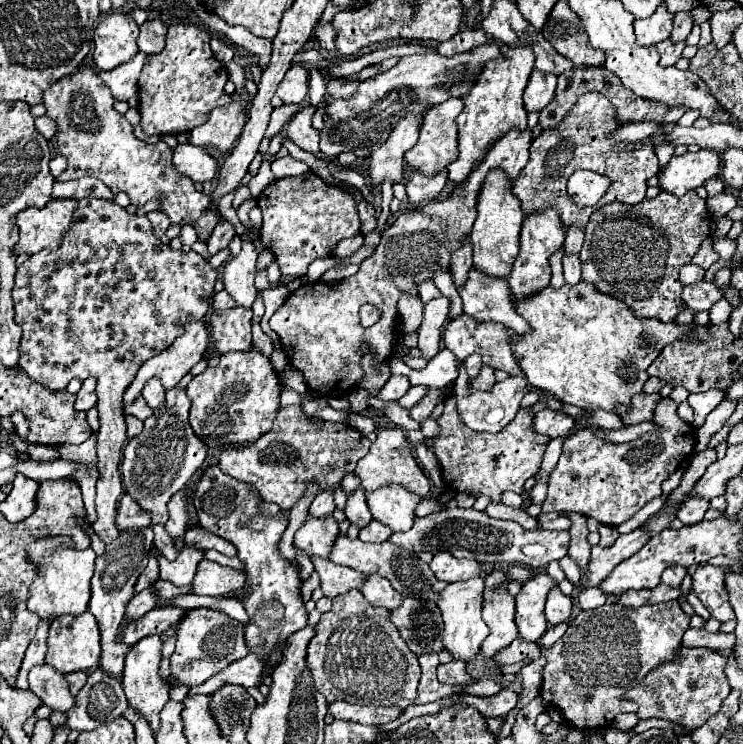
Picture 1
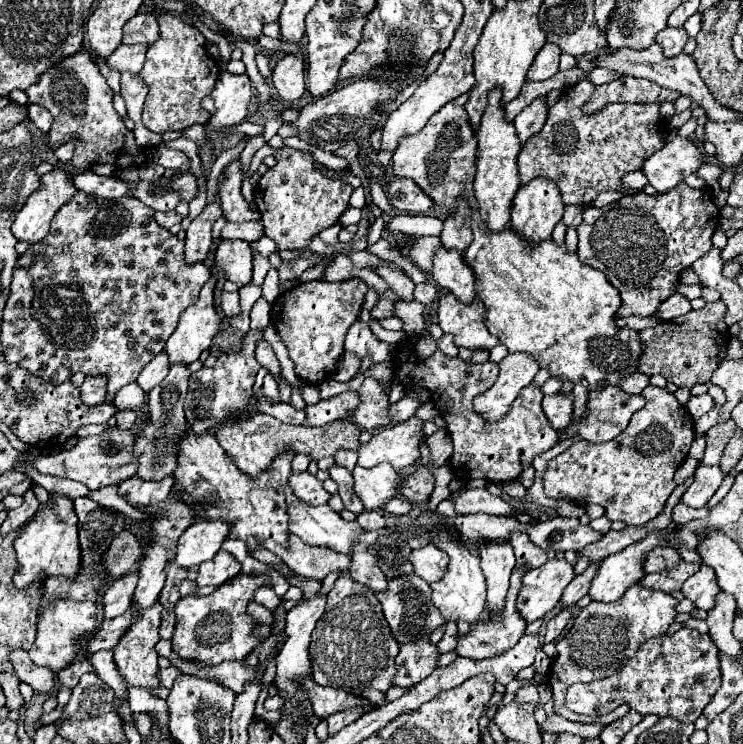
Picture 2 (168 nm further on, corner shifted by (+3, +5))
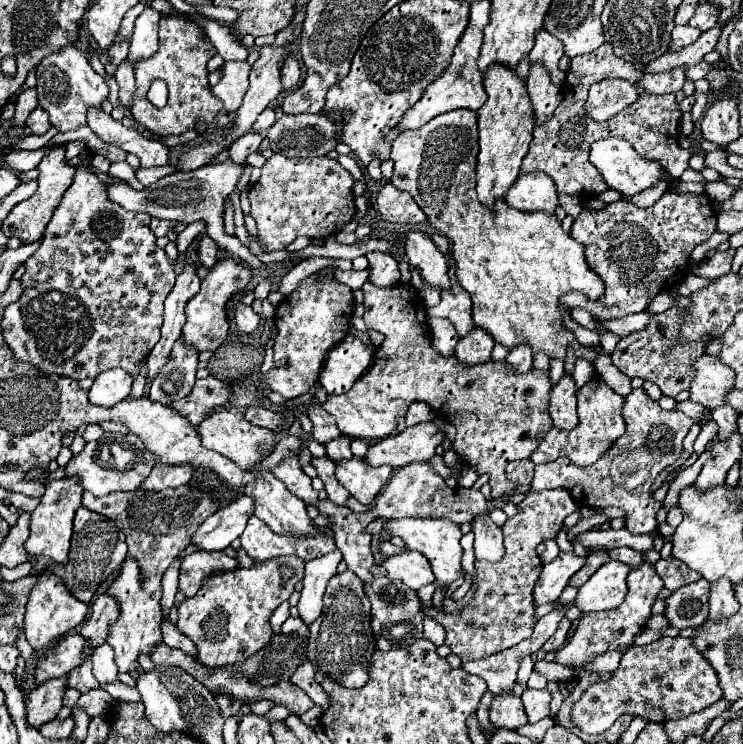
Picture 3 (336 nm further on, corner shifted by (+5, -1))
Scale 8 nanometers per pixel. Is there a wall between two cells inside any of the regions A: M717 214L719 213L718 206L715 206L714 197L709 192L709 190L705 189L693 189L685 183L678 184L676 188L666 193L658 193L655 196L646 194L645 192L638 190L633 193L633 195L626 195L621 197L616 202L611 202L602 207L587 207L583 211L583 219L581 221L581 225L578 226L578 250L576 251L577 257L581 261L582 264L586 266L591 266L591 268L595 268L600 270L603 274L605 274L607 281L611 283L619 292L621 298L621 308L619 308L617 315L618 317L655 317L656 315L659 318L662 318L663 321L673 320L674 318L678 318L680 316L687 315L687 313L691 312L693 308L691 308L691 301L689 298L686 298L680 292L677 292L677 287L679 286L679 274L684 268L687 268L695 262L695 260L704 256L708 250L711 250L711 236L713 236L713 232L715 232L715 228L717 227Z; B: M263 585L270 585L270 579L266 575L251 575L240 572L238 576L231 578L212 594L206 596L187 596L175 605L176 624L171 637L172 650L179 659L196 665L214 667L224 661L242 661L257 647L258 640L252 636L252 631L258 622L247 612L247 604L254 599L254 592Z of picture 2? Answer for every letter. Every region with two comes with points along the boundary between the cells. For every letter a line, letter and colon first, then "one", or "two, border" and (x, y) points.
A: two, border (676, 292), (669, 295), (658, 306), (656, 314)
B: one

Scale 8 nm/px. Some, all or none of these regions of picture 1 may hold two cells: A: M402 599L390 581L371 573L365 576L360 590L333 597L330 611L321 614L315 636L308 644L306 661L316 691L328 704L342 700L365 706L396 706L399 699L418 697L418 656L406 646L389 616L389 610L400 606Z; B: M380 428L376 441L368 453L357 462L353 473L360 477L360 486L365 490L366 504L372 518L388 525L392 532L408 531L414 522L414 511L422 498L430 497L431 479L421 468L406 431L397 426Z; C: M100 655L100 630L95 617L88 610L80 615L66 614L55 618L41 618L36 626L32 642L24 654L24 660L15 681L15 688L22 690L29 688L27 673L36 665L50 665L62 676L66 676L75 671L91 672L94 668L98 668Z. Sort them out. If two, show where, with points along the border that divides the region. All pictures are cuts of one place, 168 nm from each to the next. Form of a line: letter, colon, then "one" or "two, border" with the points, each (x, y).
A: two, border (359, 590), (371, 604), (388, 610)
B: two, border (365, 490), (374, 489), (386, 483), (399, 483), (422, 497)
C: two, border (53, 618), (47, 630), (44, 663)

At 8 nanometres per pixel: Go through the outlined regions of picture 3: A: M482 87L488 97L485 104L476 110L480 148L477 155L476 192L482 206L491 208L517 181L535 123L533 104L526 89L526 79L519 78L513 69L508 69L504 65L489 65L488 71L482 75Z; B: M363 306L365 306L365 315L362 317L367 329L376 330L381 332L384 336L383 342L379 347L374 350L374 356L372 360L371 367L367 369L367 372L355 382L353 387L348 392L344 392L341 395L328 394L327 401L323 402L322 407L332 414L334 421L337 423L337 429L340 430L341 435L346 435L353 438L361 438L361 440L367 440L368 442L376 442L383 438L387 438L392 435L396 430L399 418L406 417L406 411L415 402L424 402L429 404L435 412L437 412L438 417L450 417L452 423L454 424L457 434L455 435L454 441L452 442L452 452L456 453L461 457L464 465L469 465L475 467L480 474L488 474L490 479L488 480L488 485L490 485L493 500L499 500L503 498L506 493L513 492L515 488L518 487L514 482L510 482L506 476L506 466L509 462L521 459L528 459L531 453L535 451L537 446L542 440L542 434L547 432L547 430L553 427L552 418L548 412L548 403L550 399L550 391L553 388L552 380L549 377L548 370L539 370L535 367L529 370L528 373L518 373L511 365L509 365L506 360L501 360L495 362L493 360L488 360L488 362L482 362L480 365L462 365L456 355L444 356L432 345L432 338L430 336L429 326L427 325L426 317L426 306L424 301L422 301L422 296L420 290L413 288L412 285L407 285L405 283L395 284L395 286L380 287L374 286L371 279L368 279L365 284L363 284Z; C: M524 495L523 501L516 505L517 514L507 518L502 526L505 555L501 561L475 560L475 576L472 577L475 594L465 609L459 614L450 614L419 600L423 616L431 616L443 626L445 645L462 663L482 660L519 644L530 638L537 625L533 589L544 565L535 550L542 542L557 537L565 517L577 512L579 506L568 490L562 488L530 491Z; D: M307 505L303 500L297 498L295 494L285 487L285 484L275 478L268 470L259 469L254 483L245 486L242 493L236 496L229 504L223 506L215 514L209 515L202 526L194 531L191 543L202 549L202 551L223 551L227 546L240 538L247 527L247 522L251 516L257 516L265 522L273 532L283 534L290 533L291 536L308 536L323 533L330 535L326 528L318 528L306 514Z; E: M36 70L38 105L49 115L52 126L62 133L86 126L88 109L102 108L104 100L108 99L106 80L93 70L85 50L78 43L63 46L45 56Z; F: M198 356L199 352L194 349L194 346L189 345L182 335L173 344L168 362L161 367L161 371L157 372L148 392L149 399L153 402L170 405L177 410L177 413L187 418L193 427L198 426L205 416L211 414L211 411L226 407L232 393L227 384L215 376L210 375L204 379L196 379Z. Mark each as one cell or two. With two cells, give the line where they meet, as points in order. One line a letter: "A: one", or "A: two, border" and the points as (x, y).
A: one
B: one
C: one
D: two, border (242, 493), (244, 492), (252, 499), (254, 514)
E: one
F: two, border (196, 379), (188, 394), (183, 398), (178, 398), (170, 405)

